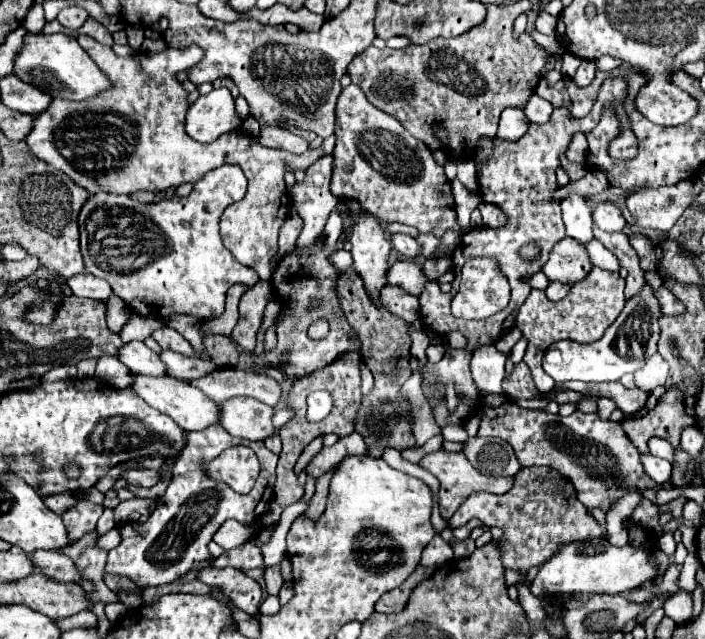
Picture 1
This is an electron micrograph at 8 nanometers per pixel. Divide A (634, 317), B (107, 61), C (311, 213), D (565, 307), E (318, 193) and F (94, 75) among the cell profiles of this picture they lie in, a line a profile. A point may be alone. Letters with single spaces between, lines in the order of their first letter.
A
B
C E
D
F

